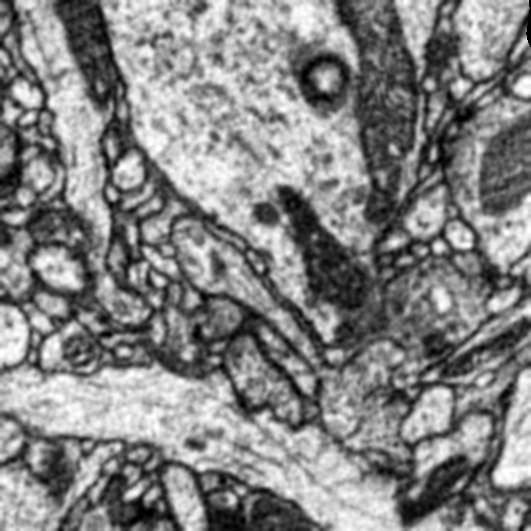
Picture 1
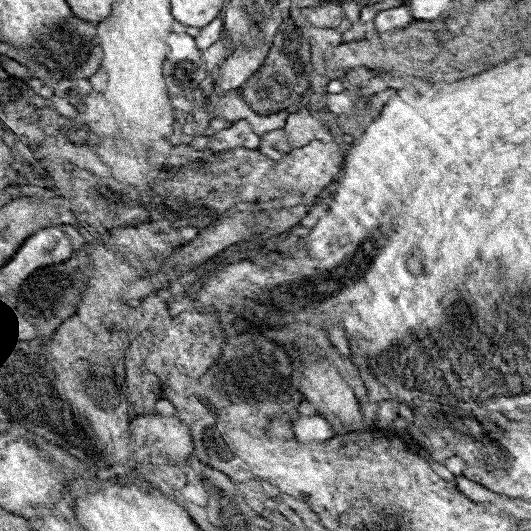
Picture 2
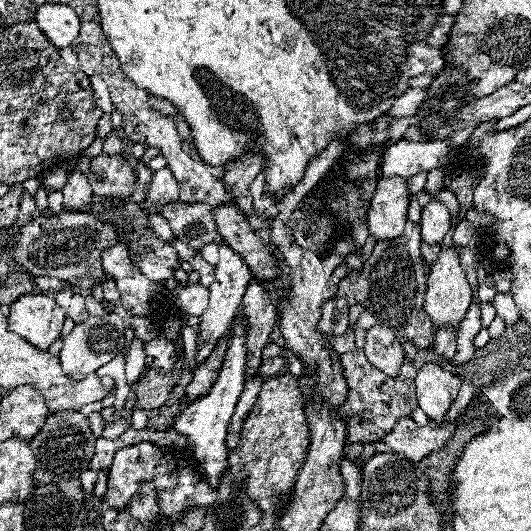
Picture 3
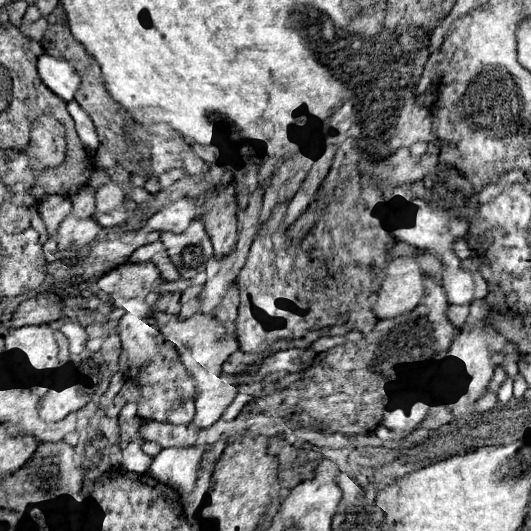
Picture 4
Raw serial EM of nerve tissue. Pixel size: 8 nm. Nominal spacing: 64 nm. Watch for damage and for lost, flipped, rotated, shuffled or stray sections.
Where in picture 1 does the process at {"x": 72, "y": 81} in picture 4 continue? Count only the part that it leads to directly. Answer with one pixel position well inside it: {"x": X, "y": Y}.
{"x": 30, "y": 96}

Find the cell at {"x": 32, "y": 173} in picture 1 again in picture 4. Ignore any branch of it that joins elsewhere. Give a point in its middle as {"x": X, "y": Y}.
{"x": 77, "y": 232}

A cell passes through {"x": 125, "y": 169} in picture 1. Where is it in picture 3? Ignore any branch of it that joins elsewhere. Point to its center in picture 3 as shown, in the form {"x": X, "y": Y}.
{"x": 164, "y": 190}

